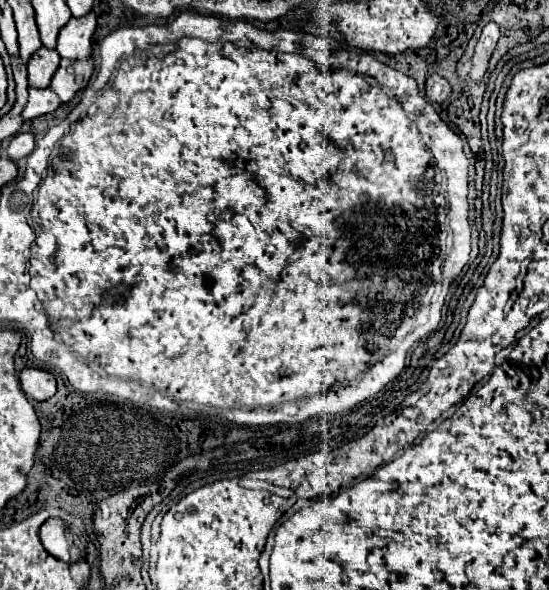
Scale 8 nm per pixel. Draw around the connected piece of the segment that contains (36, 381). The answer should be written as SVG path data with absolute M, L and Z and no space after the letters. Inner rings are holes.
M24 369L20 373L20 383L22 383L22 391L36 401L46 401L56 393L54 375L42 369Z

